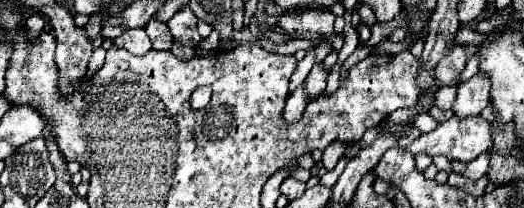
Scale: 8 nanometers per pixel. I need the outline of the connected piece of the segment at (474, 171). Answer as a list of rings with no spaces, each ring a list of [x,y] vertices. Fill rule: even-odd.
[[[482,154],[482,156],[478,156],[476,160],[466,162],[466,164],[452,160],[452,172],[460,174],[460,176],[466,176],[466,178],[470,178],[470,180],[482,178],[482,176],[488,172],[488,168],[490,168],[490,154]]]

